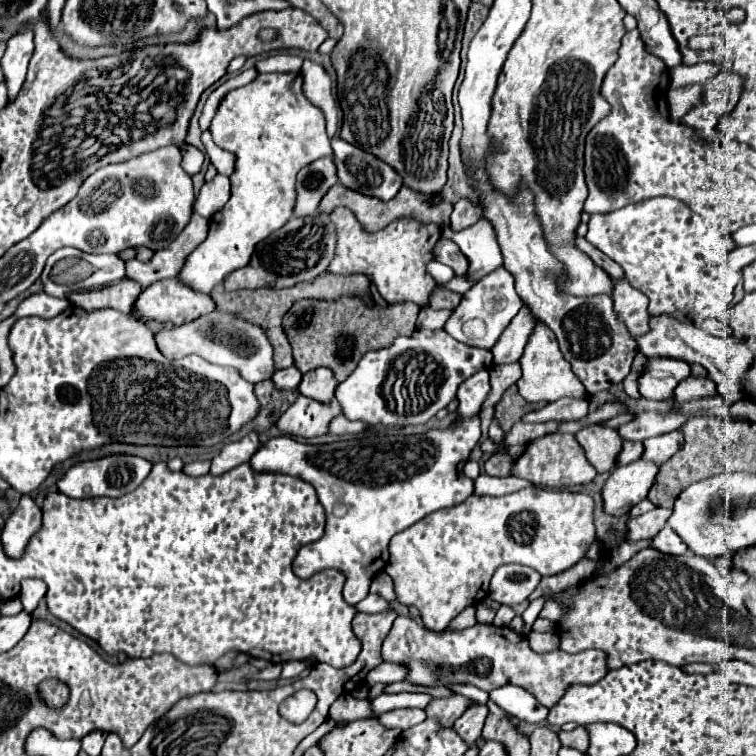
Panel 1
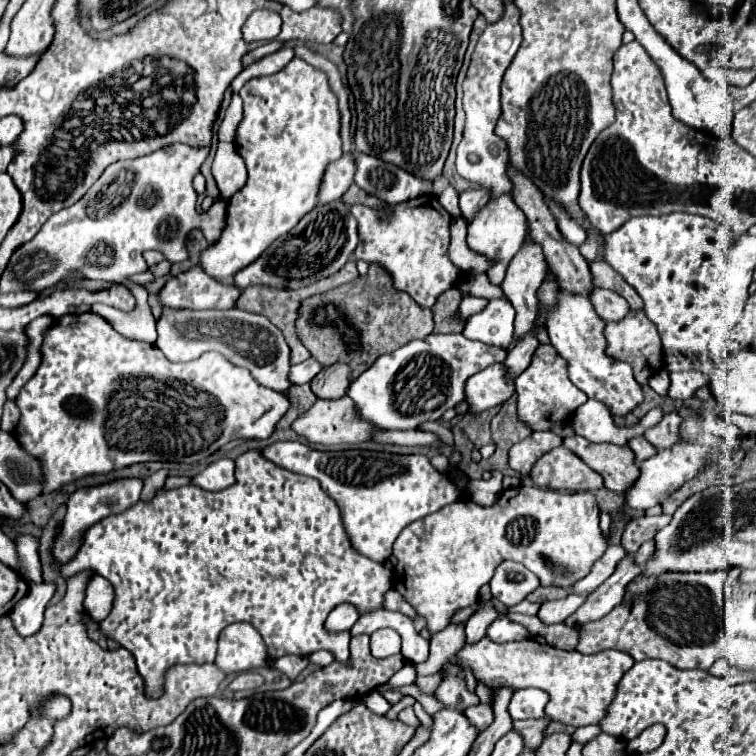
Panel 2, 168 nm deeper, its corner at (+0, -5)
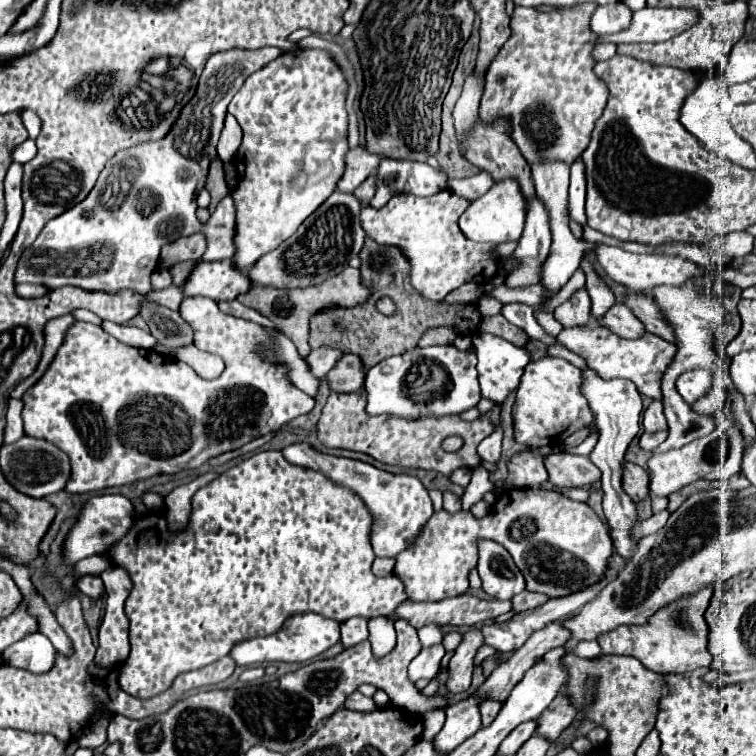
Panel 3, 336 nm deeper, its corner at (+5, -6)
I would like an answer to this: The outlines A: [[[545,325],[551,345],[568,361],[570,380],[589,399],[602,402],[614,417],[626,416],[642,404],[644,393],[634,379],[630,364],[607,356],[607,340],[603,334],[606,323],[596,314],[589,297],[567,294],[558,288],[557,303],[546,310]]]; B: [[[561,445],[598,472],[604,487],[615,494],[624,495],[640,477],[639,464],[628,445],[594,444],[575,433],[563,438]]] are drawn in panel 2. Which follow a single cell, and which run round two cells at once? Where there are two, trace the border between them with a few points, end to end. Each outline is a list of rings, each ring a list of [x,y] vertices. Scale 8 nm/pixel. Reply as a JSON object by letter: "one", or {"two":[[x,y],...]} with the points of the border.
{"A":"one","B":"one"}

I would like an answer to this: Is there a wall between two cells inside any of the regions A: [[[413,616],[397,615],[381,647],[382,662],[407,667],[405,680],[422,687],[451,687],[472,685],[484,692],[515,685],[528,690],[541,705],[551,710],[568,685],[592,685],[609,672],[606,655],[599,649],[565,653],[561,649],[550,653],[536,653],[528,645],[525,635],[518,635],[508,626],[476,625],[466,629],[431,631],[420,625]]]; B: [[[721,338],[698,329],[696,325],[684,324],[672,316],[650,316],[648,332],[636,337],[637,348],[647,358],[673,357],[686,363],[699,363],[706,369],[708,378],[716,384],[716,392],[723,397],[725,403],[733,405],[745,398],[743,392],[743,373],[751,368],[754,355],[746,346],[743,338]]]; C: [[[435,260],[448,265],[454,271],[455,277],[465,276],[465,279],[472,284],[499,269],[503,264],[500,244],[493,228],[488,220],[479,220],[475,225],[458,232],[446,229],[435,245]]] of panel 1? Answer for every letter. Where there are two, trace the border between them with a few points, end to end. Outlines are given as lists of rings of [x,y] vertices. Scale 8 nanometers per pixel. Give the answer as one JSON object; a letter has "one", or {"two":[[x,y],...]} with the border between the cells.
{"A":"one","B":"one","C":{"two":[[445,234],[468,262],[465,275]]}}

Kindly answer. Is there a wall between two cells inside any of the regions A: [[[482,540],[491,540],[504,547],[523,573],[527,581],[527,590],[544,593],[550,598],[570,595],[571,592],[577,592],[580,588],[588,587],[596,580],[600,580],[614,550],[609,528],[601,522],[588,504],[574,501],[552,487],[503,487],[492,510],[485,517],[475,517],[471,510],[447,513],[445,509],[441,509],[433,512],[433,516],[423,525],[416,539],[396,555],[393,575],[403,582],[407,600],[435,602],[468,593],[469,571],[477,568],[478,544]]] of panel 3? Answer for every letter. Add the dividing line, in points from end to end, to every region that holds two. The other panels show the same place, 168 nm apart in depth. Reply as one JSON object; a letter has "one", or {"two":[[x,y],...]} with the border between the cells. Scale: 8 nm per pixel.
{"A":"one"}

